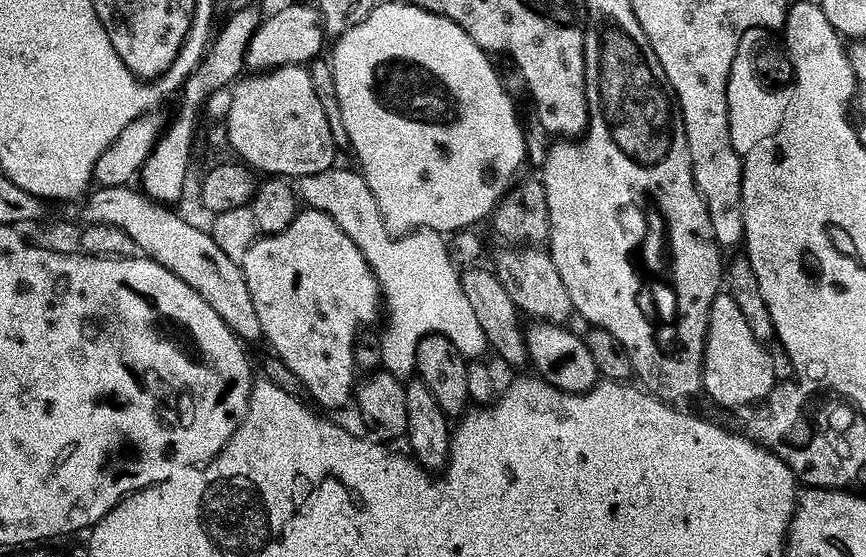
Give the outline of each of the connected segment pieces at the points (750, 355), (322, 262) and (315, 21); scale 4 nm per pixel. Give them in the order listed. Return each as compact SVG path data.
M717 294L708 316L708 341L704 343L704 387L716 404L739 410L763 400L778 383L776 368L765 345L754 336L746 317L729 294Z
M305 207L300 210L294 220L290 222L290 226L286 226L286 230L282 230L273 236L261 235L256 239L247 251L246 258L242 262L244 269L244 277L248 283L250 290L250 298L254 298L254 311L258 313L258 322L262 322L262 330L264 331L263 339L268 340L271 351L282 362L286 362L288 369L294 374L298 374L298 378L302 382L302 386L306 386L308 396L316 399L324 408L340 408L347 400L351 401L354 396L354 383L352 384L352 372L354 373L354 346L356 345L356 337L361 331L362 326L372 326L376 320L376 315L382 312L382 293L380 283L374 278L374 274L370 270L370 266L366 262L366 258L362 254L362 250L358 250L358 246L354 246L354 242L350 242L350 238L342 230L342 226L338 226L338 222L334 222L334 218L330 218L326 213L319 212L316 208Z
M292 4L263 19L249 42L245 65L256 72L300 66L321 55L324 40L326 33L319 9L315 5Z

